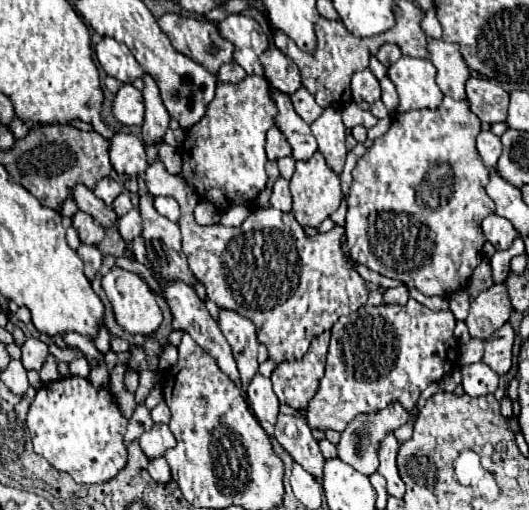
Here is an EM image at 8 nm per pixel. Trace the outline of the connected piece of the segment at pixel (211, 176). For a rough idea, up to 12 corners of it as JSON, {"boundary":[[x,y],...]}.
{"boundary":[[218,82],[180,146],[182,176],[222,212],[266,188],[268,82]]}

